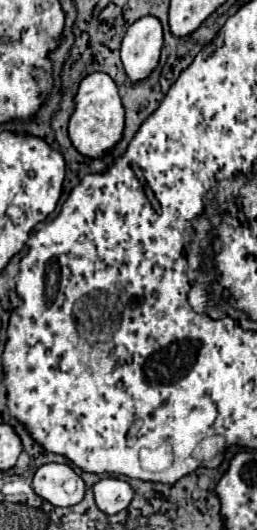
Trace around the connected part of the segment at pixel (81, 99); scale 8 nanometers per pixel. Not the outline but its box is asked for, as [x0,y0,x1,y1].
[69,73,125,159]

